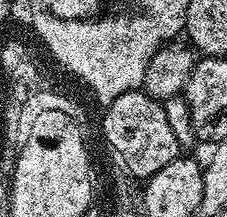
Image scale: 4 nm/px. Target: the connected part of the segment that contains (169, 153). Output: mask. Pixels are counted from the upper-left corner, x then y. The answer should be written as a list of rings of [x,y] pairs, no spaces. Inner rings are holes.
[[[142,89],[121,93],[106,111],[101,128],[108,145],[112,147],[107,146],[113,152],[114,158],[140,181],[150,179],[161,169],[165,169],[169,161],[180,158],[181,148],[177,137],[173,137],[173,129],[165,117],[162,102],[147,95]]]

